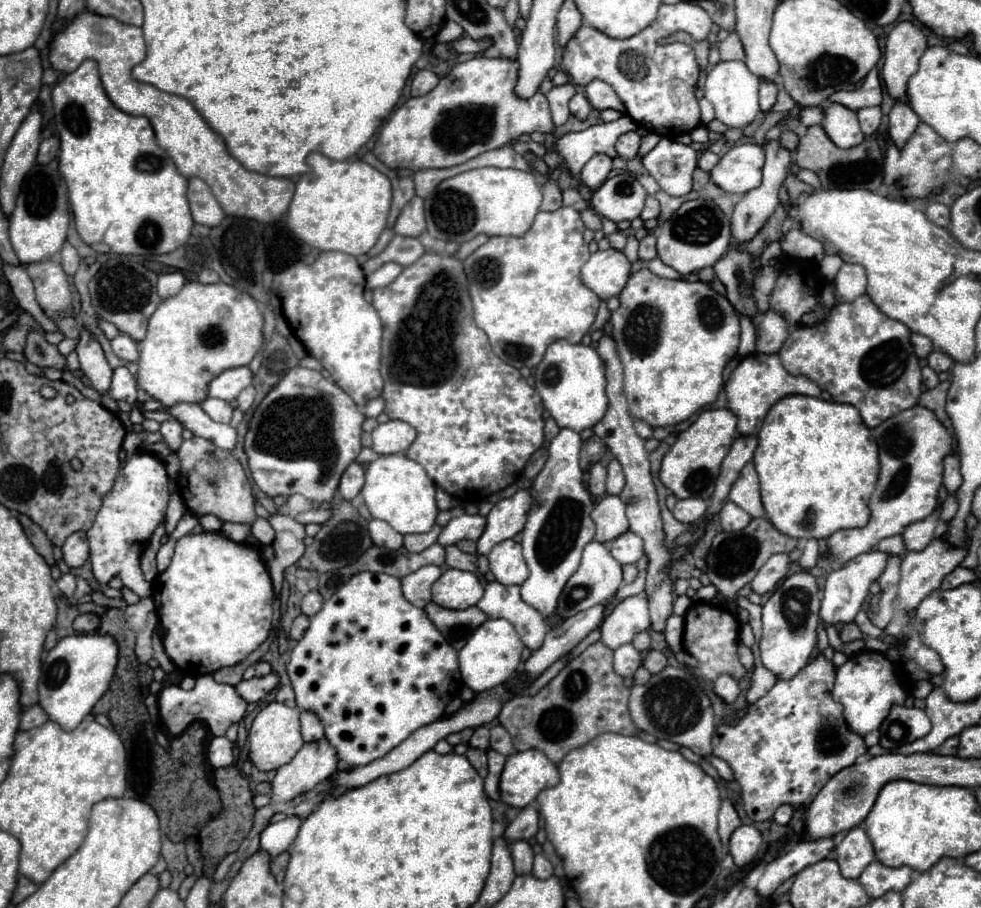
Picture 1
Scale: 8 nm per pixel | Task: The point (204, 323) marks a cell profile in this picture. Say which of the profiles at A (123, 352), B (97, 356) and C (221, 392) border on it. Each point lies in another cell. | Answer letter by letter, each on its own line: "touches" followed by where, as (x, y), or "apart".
A: touches (139, 353)
B: apart
C: touches (220, 374)

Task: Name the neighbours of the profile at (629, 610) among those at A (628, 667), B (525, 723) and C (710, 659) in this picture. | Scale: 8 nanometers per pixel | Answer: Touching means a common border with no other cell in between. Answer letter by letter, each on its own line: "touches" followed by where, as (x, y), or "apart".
A: touches (622, 644)
B: touches (606, 645)
C: apart

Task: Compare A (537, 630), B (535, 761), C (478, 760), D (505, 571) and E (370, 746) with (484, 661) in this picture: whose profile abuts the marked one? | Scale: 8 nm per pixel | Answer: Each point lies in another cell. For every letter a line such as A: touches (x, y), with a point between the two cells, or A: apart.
A: touches (512, 626)
B: apart
C: apart
D: apart
E: touches (458, 667)

